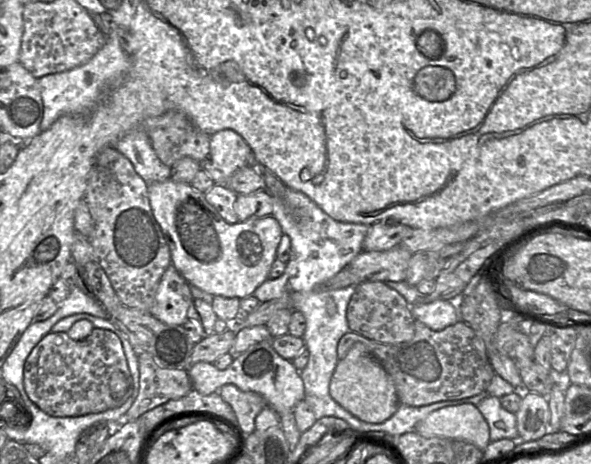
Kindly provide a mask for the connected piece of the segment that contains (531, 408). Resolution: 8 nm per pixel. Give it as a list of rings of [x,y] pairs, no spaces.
[[[522,383],[522,391],[518,393],[522,397],[522,401],[518,411],[515,413],[516,426],[519,437],[512,439],[515,446],[524,441],[534,441],[548,432],[548,422],[550,420],[550,410],[547,402],[548,396],[541,396],[535,392],[525,390]]]

